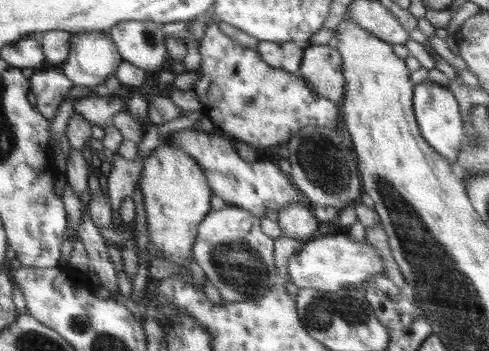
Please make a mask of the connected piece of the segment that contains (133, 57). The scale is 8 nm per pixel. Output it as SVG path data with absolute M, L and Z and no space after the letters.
M125 20L117 22L109 35L125 61L145 72L155 72L170 59L162 26L151 20Z

